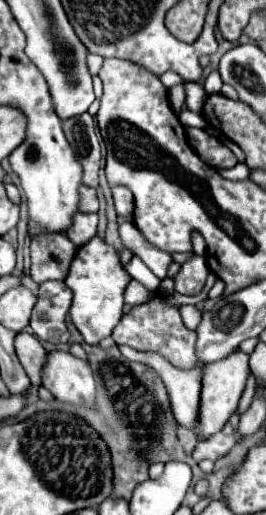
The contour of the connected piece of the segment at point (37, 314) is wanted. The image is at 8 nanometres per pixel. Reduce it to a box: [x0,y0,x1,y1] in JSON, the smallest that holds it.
[30,281,72,345]

